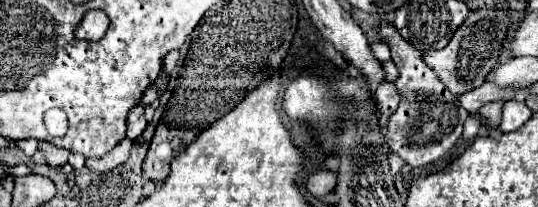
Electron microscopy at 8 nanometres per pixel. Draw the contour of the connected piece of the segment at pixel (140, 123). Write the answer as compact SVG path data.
M142 104L134 106L134 108L128 112L126 126L128 126L126 136L128 136L130 140L136 140L136 138L138 138L138 136L144 132L144 128L148 126L148 120L144 118L144 106L142 106Z

